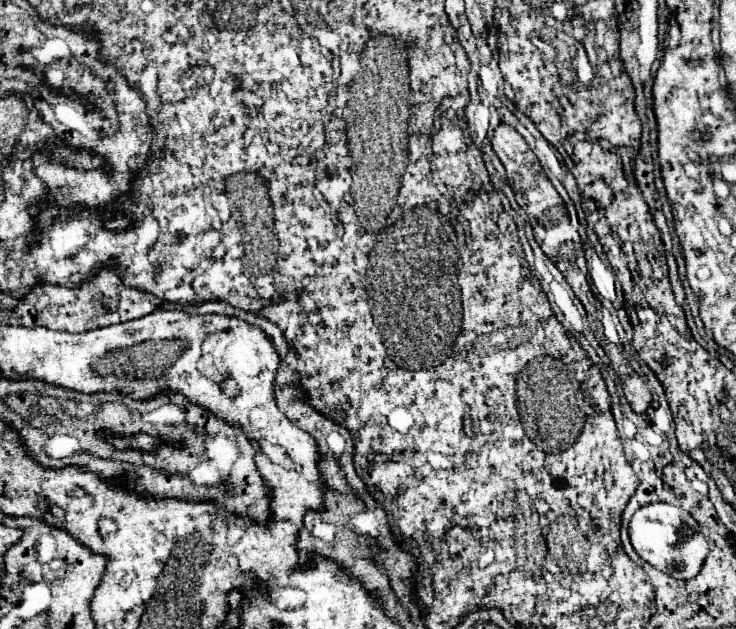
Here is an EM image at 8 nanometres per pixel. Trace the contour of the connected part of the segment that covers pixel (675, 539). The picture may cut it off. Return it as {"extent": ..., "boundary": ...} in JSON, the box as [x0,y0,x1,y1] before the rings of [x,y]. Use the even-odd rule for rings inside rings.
{"extent":[628,502,708,580],"boundary":[[[658,502],[638,508],[630,520],[628,532],[630,542],[642,560],[678,580],[694,578],[708,556],[708,542],[700,532],[698,522],[686,510],[672,504]]]}

